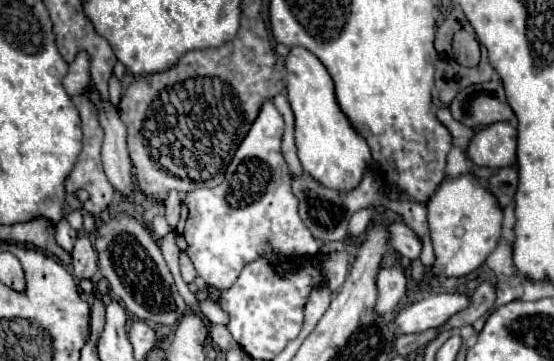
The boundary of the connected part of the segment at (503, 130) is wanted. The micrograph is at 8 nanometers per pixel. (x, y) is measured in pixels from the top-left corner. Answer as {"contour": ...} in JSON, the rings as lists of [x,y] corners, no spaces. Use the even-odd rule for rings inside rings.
{"contour":[[[494,123],[472,137],[468,157],[482,167],[502,169],[512,167],[516,161],[518,131],[510,123]]]}

